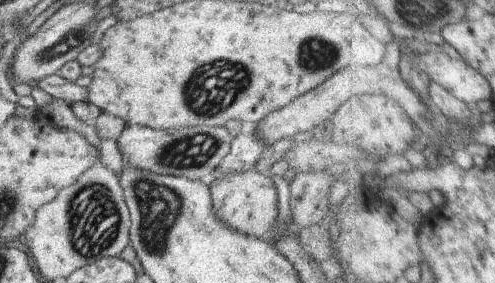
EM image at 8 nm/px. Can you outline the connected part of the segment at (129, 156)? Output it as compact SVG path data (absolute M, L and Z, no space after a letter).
M125 126L117 136L117 147L122 162L145 172L169 174L189 180L209 182L214 173L219 174L219 162L228 153L232 136L223 128L191 127L181 130L155 130L147 126Z

